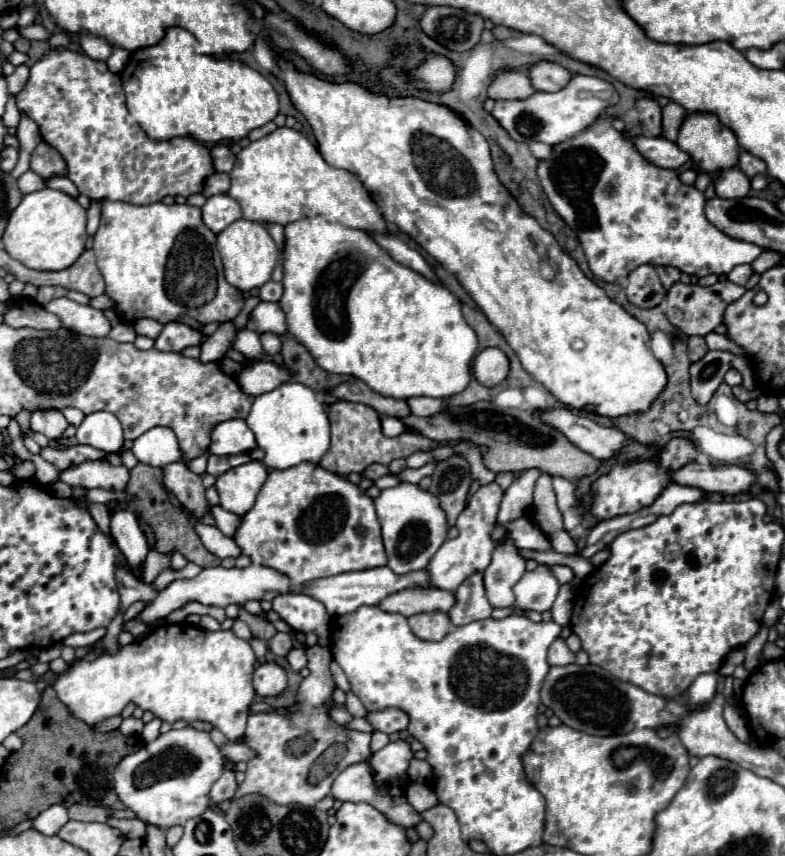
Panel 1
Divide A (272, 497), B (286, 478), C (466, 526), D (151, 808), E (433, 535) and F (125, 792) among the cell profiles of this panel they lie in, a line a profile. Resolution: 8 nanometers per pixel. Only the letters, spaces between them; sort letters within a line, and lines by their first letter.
A B
C
D F
E

